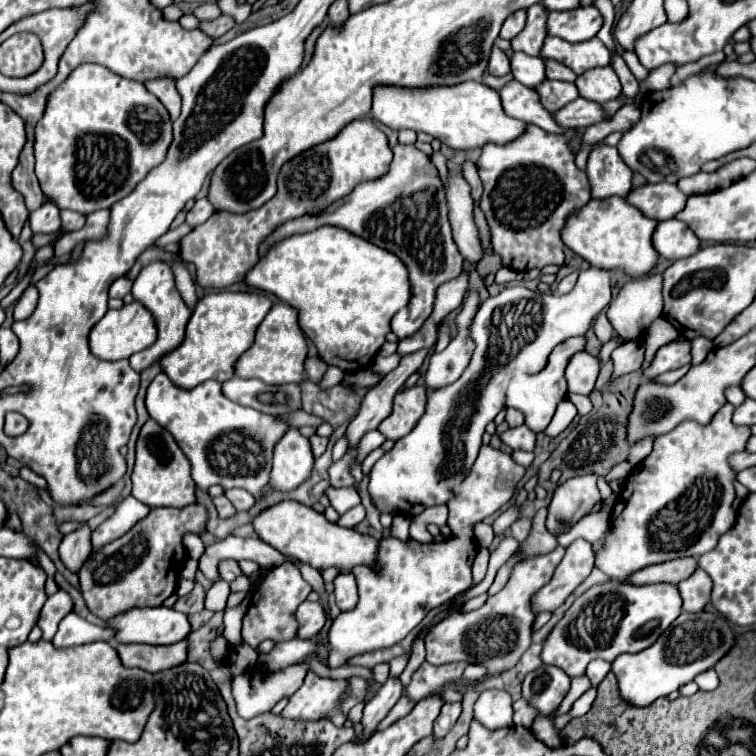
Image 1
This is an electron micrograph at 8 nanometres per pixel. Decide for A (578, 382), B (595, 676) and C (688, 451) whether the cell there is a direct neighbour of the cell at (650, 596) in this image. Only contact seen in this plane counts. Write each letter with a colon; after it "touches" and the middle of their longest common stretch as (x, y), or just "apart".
A: apart
B: touches (593, 660)
C: touches (617, 579)

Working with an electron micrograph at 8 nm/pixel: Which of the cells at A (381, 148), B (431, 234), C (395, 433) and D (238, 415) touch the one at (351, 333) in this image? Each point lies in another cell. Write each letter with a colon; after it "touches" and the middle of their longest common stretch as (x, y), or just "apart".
A: touches (250, 268)
B: touches (367, 241)
C: apart
D: apart

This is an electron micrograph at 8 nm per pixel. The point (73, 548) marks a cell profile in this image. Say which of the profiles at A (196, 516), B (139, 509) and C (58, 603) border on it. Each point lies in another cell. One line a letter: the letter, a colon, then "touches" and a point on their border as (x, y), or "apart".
A: touches (84, 561)
B: touches (91, 539)
C: apart

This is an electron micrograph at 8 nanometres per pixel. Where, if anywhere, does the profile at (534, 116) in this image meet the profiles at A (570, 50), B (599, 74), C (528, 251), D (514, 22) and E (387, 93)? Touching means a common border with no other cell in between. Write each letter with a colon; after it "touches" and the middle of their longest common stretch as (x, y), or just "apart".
A: apart
B: apart
C: touches (543, 129)
D: apart
E: touches (505, 112)

